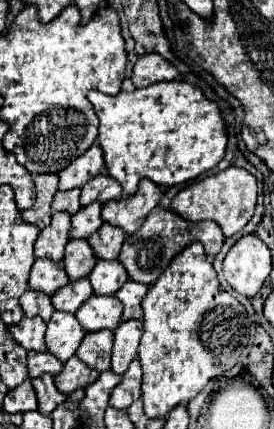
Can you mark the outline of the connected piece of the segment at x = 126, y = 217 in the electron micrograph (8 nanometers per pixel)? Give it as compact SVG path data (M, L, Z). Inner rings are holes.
M144 178L136 194L124 196L120 200L104 202L102 218L108 224L120 226L126 234L132 234L144 224L144 218L148 216L148 212L160 204L160 198L162 198L160 186Z

